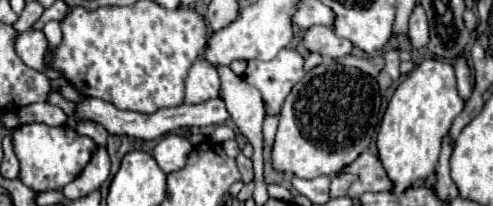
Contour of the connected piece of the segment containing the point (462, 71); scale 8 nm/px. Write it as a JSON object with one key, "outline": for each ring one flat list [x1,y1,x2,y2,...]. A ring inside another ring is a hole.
{"outline":[[463,53,459,55,459,59,455,63,455,73,457,73,457,89,463,95,463,99,467,99,471,95,473,87,471,87,471,69,469,69,469,63]]}

